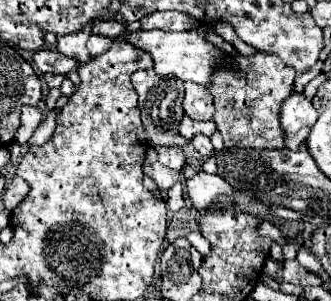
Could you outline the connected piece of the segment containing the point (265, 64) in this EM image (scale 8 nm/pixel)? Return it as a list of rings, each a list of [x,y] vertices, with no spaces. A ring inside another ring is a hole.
[[[256,52],[254,56],[248,58],[236,54],[234,62],[238,64],[240,70],[228,70],[224,66],[220,72],[214,74],[212,86],[208,88],[214,96],[214,104],[216,104],[214,122],[218,124],[218,130],[224,136],[224,146],[226,148],[286,148],[284,142],[286,132],[282,132],[282,124],[280,124],[280,106],[294,92],[294,78],[296,78],[294,68],[284,64],[278,56],[262,54],[262,52]]]

